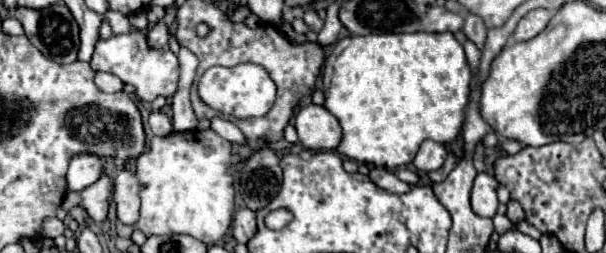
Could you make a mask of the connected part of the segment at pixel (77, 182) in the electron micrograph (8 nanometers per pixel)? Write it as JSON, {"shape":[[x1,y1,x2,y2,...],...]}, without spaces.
{"shape":[[73,156,67,170,67,190,81,192,101,176,101,160,97,156]]}

